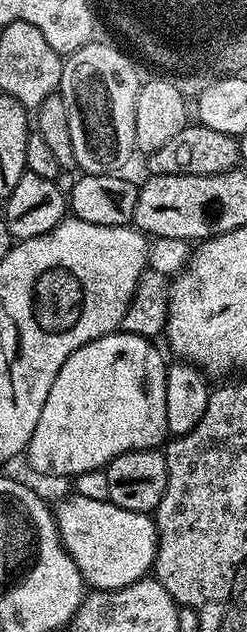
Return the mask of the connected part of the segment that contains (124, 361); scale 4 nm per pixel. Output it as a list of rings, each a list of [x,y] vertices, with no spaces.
[[[119,329],[112,335],[88,341],[88,345],[80,345],[80,349],[60,365],[60,373],[56,381],[52,381],[48,401],[44,401],[40,421],[36,421],[36,429],[30,438],[28,456],[30,467],[36,474],[73,477],[101,471],[106,464],[120,457],[120,453],[157,448],[167,438],[165,385],[168,363],[162,360],[154,346],[151,340]]]

